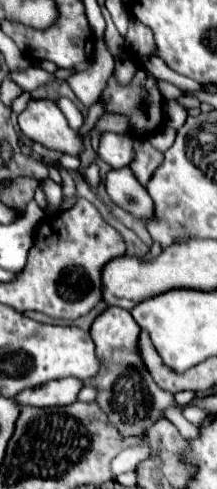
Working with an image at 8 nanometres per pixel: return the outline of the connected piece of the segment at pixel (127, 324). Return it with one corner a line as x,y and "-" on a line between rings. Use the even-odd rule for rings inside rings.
107,307
91,325
91,337
97,345
97,357
101,361
101,371
93,381
85,381
85,385
95,385
99,391
97,403
107,413
111,425
117,425
121,435
141,435
149,429
157,419
163,417
163,409
175,405
173,395
165,393
157,387
157,383
149,377
147,369
139,363
137,341
139,341
139,325
133,321
131,313
121,307

